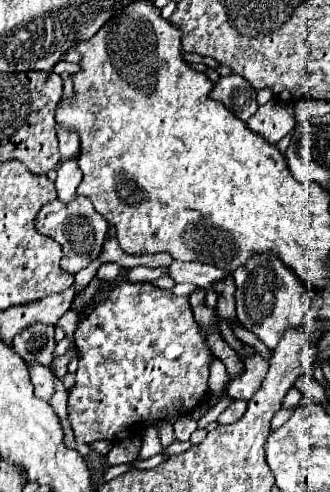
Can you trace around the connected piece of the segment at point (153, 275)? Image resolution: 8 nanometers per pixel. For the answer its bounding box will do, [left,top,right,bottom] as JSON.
[127,266,167,282]

